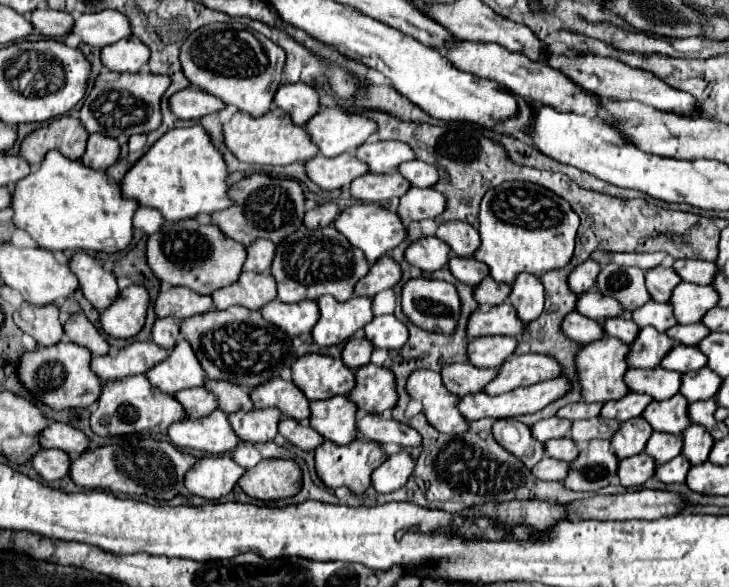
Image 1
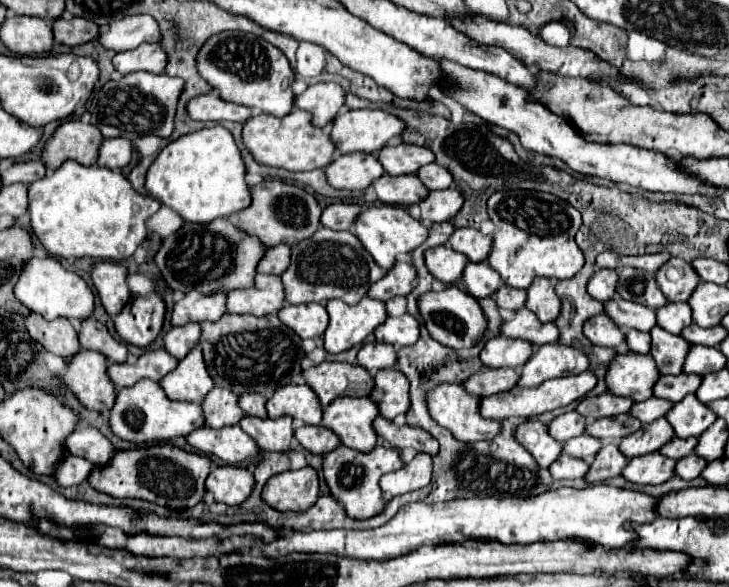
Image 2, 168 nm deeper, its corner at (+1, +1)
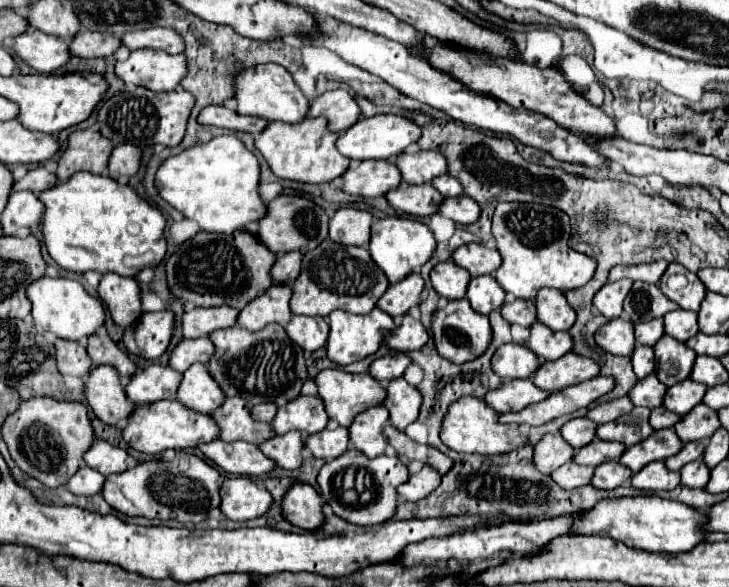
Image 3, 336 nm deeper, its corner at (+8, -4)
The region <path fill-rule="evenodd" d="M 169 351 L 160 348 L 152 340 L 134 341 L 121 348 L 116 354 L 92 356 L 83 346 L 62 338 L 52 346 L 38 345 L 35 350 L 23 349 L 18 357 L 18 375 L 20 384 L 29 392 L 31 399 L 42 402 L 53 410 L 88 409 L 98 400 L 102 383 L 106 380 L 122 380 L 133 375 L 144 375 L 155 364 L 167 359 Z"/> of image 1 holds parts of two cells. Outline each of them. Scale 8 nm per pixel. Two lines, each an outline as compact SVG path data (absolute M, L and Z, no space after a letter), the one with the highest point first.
M62 338L52 346L38 345L35 350L23 349L18 357L16 375L35 402L40 401L56 411L88 409L98 400L102 388L102 382L91 371L91 358L92 354L87 348Z
M152 340L134 341L114 355L92 356L90 368L102 383L106 380L122 380L133 375L144 375L155 364L167 359L168 354L169 351L160 348Z

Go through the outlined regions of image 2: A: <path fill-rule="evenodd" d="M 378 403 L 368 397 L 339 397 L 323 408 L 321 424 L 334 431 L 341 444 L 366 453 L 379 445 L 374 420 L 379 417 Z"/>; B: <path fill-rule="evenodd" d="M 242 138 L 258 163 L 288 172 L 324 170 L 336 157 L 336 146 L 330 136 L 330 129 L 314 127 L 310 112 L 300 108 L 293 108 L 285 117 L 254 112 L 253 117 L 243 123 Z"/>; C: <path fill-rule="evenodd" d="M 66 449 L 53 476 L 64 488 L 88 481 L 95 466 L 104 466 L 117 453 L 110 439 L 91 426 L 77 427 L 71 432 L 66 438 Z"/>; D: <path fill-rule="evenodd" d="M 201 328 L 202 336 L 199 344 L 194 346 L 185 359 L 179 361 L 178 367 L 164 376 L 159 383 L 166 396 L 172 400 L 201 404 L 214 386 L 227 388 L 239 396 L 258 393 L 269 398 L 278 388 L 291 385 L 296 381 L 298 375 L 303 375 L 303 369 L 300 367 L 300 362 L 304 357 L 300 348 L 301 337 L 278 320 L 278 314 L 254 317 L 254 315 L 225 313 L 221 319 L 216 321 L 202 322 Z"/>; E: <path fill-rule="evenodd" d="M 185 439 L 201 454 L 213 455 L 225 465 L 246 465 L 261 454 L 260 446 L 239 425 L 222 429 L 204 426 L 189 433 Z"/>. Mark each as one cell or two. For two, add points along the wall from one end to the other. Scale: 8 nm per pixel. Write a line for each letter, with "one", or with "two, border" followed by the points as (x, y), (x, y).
A: one
B: one
C: two, border (66, 453), (87, 458), (95, 465)
D: two, border (198, 344), (207, 372), (215, 385)
E: one

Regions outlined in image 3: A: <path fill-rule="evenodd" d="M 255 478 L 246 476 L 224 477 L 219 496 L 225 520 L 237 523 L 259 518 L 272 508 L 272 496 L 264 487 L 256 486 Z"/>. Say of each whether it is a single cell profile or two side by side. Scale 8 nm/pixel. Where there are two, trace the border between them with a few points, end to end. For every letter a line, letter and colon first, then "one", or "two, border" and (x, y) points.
A: one

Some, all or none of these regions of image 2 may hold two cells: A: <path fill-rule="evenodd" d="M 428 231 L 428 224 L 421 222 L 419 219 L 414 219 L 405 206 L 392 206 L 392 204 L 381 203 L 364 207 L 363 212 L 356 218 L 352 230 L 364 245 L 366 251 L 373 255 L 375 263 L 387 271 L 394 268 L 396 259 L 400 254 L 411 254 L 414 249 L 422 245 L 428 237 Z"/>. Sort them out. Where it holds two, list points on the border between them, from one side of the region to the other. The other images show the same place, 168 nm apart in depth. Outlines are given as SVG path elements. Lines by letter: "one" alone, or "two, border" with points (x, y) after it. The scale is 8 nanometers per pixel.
A: one

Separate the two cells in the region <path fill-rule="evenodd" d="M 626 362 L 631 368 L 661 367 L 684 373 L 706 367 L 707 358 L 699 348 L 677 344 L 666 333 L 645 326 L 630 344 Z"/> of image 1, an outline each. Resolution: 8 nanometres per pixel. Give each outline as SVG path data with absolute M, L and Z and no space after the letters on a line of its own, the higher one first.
M645 326L640 328L636 339L630 344L626 362L631 368L657 368L662 363L663 356L666 356L675 344L666 333Z
M675 344L674 348L663 356L659 367L665 370L677 371L679 373L698 371L706 367L707 358L695 346L685 346L684 344Z

